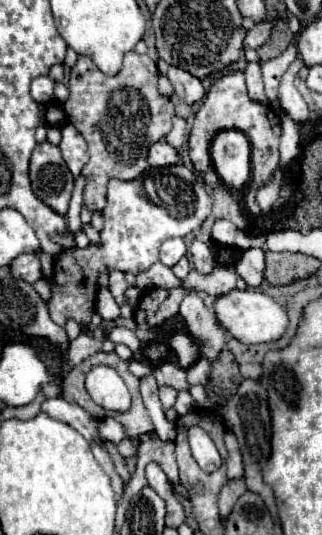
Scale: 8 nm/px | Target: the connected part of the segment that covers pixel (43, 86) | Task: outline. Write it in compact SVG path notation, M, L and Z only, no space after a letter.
M38 76L32 80L32 98L38 104L46 104L54 98L54 82L48 76Z

